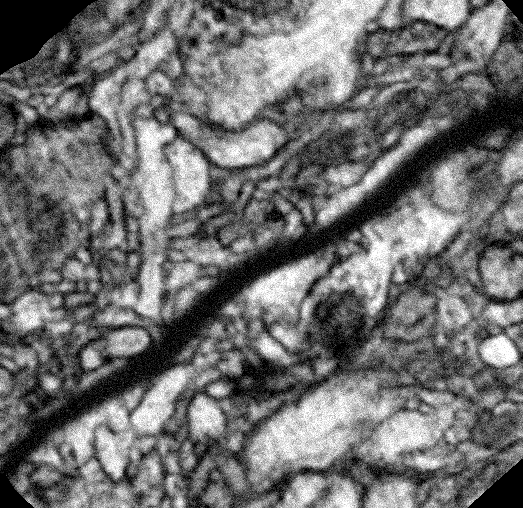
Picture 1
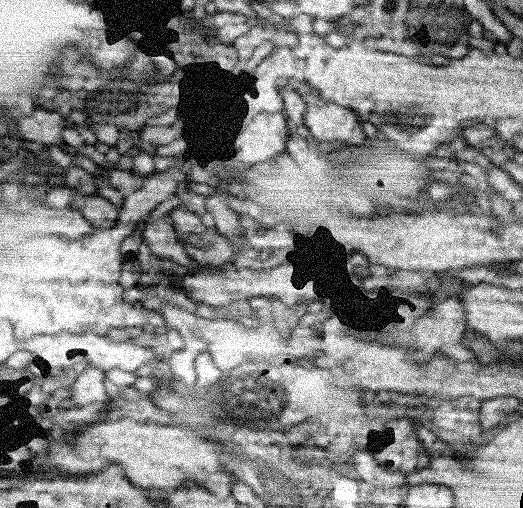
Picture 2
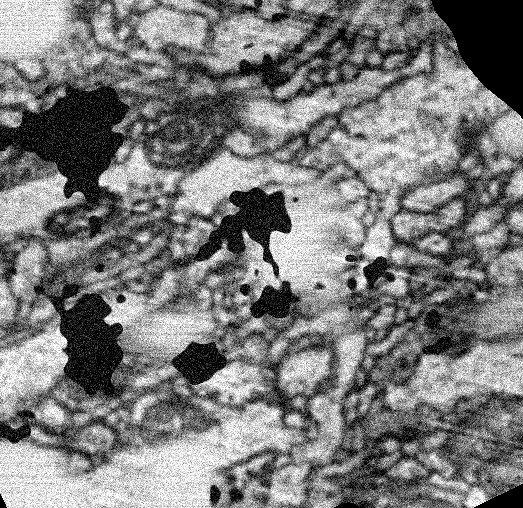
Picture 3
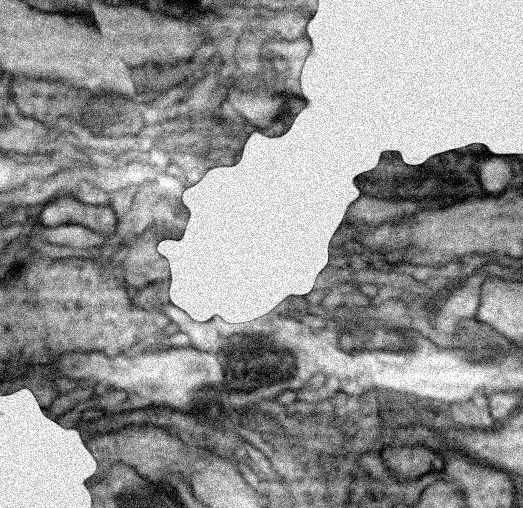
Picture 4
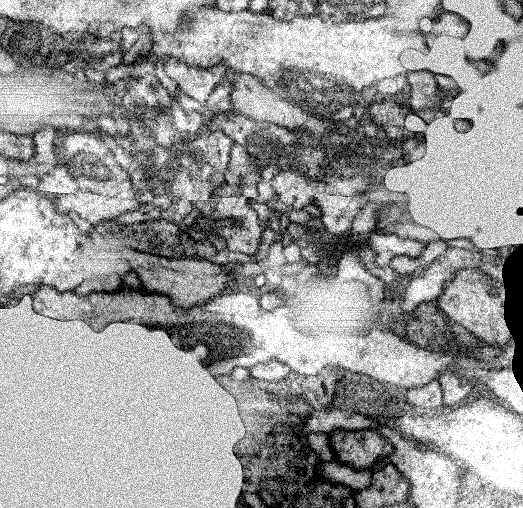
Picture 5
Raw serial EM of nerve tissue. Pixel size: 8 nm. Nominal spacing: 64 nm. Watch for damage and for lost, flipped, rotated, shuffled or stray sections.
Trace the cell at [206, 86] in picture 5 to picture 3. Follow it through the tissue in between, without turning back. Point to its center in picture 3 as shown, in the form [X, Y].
[301, 372]

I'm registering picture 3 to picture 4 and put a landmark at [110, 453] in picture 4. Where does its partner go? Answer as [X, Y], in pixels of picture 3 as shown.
[298, 19]

